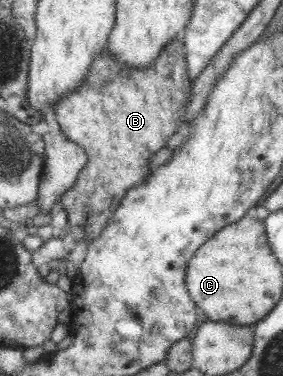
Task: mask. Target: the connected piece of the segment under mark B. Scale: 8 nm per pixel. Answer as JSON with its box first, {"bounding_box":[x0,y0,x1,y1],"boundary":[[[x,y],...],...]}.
{"bounding_box":[53,32,191,242],"boundary":[[[180,32],[177,37],[175,37],[170,43],[163,46],[163,50],[159,53],[159,56],[154,60],[152,65],[145,67],[144,69],[133,69],[133,67],[128,67],[123,65],[123,63],[118,63],[107,51],[104,51],[99,57],[92,61],[91,66],[89,67],[88,73],[82,80],[80,88],[71,91],[70,93],[65,93],[56,103],[53,108],[53,113],[55,119],[59,125],[59,131],[64,134],[64,137],[79,145],[87,155],[87,162],[82,166],[82,169],[79,171],[79,175],[74,182],[74,185],[61,197],[59,202],[62,205],[62,209],[66,212],[67,219],[67,231],[71,231],[75,239],[80,240],[80,238],[87,239],[90,242],[92,239],[96,239],[106,222],[110,219],[114,210],[118,207],[119,201],[124,197],[124,194],[131,187],[136,187],[140,185],[147,176],[152,172],[151,167],[149,166],[149,159],[159,150],[165,147],[166,140],[178,130],[181,129],[182,125],[186,125],[188,122],[184,115],[185,105],[188,103],[188,100],[191,98],[191,79],[187,77],[187,65],[185,62],[185,51],[183,46],[183,32]]]}

